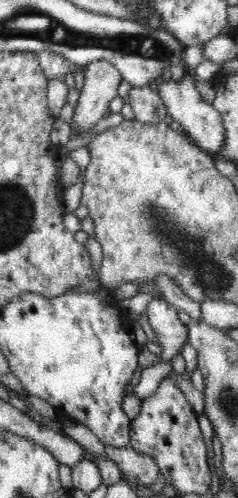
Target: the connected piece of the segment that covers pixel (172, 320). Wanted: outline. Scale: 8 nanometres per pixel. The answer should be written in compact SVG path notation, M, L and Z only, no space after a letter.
M153 298L146 309L148 321L153 328L153 332L159 340L163 359L167 362L183 350L188 341L188 331L186 325L177 317L176 310L167 300Z

